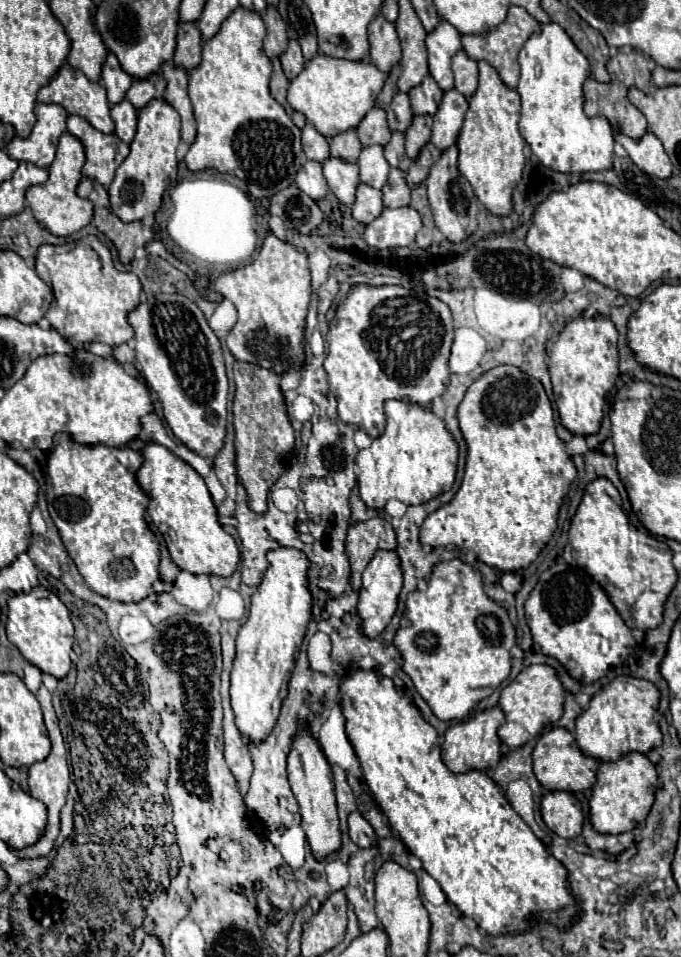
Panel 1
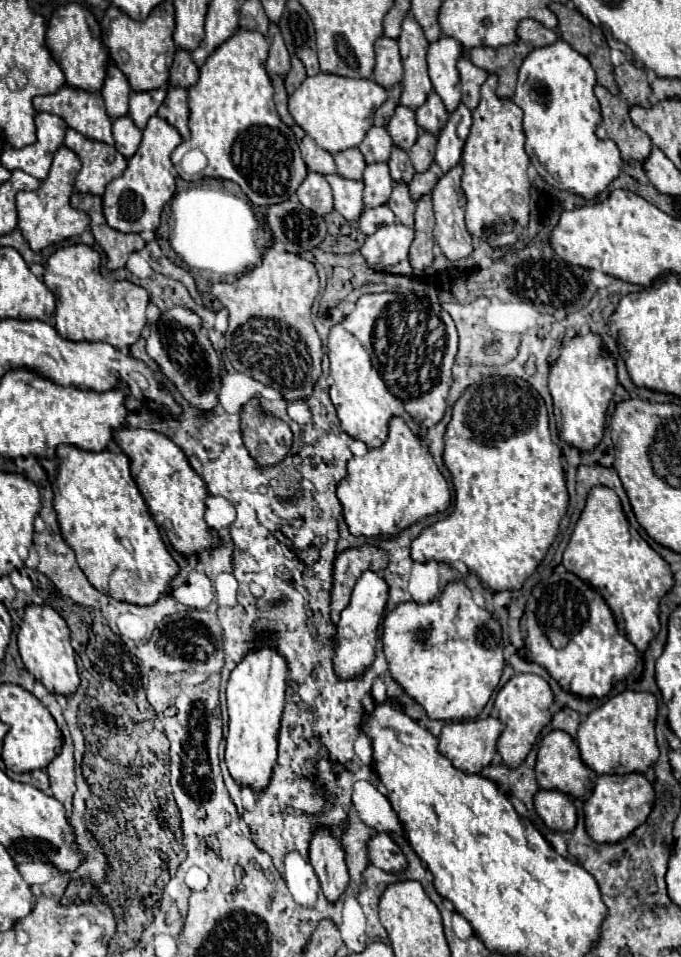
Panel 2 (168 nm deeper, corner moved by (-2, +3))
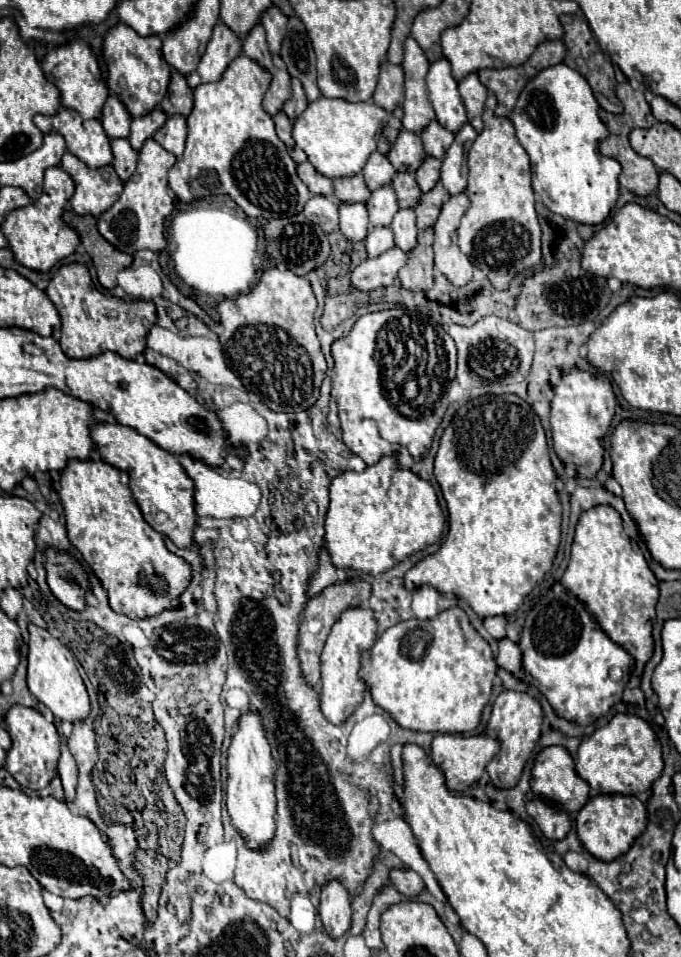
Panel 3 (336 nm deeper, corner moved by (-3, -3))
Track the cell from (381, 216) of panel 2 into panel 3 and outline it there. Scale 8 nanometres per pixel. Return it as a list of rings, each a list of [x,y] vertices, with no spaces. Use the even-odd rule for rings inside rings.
[[[379,227],[379,229],[371,229],[365,237],[365,247],[369,257],[377,257],[383,251],[387,251],[389,247],[393,247],[393,233],[389,227]]]

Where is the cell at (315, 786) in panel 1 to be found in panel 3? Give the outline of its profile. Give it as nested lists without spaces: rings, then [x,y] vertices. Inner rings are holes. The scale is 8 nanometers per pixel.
[[[329,879],[321,887],[319,917],[323,921],[325,931],[331,937],[341,937],[351,927],[351,901],[349,901],[349,893],[335,879]]]

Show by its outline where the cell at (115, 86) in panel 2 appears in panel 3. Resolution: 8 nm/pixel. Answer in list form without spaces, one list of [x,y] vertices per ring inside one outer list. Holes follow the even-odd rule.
[[[113,93],[107,97],[105,107],[103,107],[103,115],[101,115],[101,123],[105,133],[111,139],[117,137],[129,137],[129,125],[131,125],[131,113],[127,111],[127,107],[123,105],[123,101],[119,97],[115,97]]]

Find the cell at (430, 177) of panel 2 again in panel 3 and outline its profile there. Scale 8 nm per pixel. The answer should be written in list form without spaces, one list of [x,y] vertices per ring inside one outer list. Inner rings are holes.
[[[437,181],[437,185],[423,193],[421,199],[419,199],[419,205],[415,205],[415,213],[417,213],[417,227],[419,229],[427,229],[427,227],[433,227],[435,221],[437,221],[437,215],[441,211],[441,205],[447,201],[449,193],[447,189],[443,187],[441,181]]]

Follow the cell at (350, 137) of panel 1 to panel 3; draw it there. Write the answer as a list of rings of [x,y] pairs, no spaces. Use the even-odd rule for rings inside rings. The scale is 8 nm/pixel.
[[[357,173],[355,177],[339,177],[333,181],[335,197],[343,203],[365,203],[371,191],[367,189],[363,175]]]

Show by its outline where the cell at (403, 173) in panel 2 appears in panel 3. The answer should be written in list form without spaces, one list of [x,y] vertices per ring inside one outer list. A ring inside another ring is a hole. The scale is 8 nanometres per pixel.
[[[397,173],[393,183],[391,183],[395,195],[397,195],[397,203],[399,207],[413,207],[417,203],[417,199],[421,197],[421,189],[415,181],[415,177],[411,173]]]

